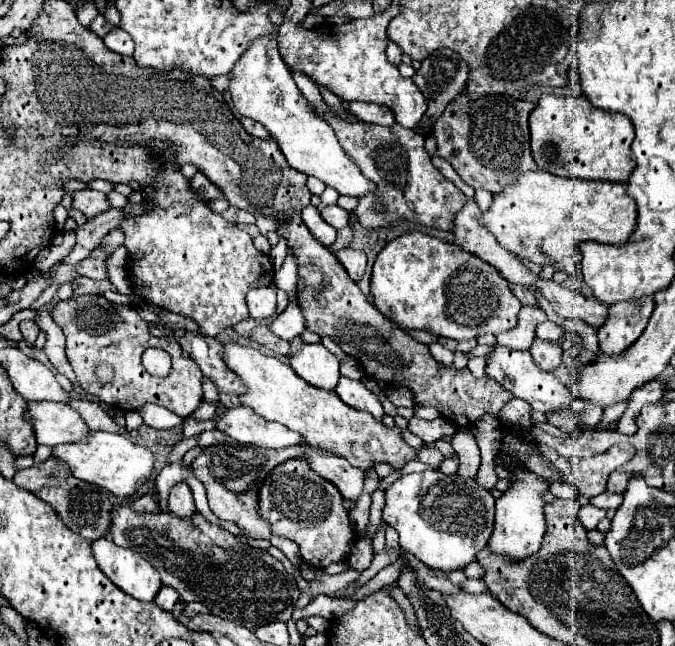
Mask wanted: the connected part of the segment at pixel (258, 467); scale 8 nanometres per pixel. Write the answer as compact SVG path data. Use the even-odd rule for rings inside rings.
M226 438L224 442L208 446L204 454L192 462L192 470L206 486L210 510L220 520L234 522L246 538L268 540L272 532L270 532L270 524L266 522L266 518L258 514L258 490L272 468L276 468L280 462L288 458L294 458L294 456L298 458L300 454L304 454L302 446L294 446L286 450L266 450L258 446L242 446L240 442Z

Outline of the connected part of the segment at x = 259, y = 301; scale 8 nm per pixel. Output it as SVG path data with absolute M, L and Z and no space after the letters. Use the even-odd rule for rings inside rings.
M272 286L266 288L254 288L246 296L250 318L262 320L276 312L276 290Z

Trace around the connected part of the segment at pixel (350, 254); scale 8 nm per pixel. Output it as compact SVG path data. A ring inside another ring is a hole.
M344 248L336 252L336 258L340 260L340 264L346 268L348 276L358 282L366 270L366 254L360 250L352 250L352 248Z

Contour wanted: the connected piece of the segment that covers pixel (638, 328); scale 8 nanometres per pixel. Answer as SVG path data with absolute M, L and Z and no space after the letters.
M644 298L630 302L616 302L610 308L610 318L598 328L598 342L602 354L620 354L630 348L646 328L654 306L644 306Z

